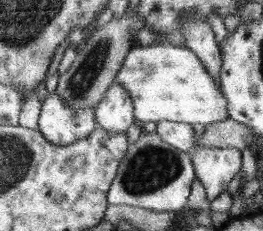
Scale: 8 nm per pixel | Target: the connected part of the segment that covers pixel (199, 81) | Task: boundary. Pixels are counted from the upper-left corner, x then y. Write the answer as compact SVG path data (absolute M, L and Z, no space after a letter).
M135 44L123 58L119 72L115 74L115 84L131 96L133 118L147 124L175 122L175 124L201 124L209 126L213 122L225 122L227 102L221 96L221 88L213 84L213 78L205 72L201 60L189 48L175 48L169 44Z

